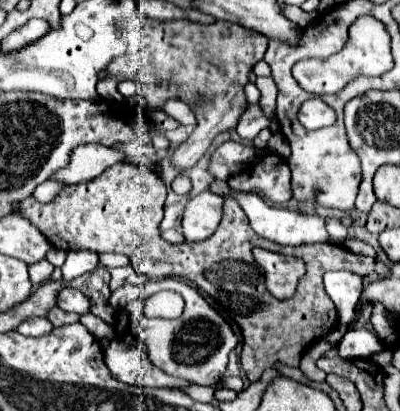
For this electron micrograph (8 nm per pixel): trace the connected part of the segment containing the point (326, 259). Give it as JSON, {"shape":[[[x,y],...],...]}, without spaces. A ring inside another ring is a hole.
{"shape":[[[115,163],[93,181],[63,187],[51,203],[39,203],[35,197],[23,199],[21,215],[39,227],[55,249],[123,253],[131,259],[133,269],[145,279],[183,277],[193,281],[239,325],[243,335],[241,367],[251,383],[275,363],[299,367],[305,349],[339,325],[335,305],[323,289],[323,273],[331,269],[351,269],[359,275],[373,273],[375,257],[355,255],[333,243],[287,247],[261,239],[251,229],[245,211],[229,195],[223,197],[223,219],[207,241],[167,243],[159,235],[165,195],[165,183],[157,173],[131,163]],[[253,247],[295,255],[305,261],[307,273],[299,279],[299,287],[291,299],[279,301],[267,291],[265,277],[251,253]]]}

